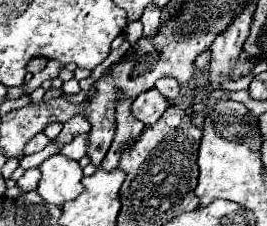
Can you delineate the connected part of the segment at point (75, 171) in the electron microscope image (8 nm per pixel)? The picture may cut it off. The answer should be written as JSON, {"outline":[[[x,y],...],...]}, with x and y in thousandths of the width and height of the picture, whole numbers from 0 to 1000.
{"outline":[[[236,681],[176,699],[154,735],[154,796],[139,823],[146,867],[184,894],[236,912],[251,885],[281,885],[303,858],[311,752],[288,708],[266,708]]]}

